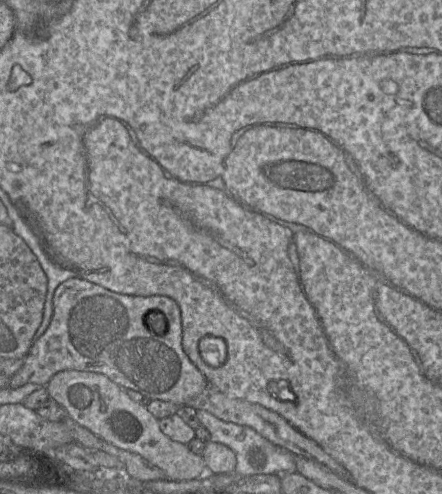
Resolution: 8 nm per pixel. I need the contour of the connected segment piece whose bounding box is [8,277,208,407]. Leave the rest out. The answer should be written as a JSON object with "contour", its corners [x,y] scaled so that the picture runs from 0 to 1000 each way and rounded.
{"contour":[[[181,561],[152,565],[124,587],[115,654],[68,702],[50,745],[20,765],[18,783],[41,785],[61,775],[102,781],[127,755],[145,749],[226,755],[339,810],[382,812],[405,824],[421,822],[471,781],[462,759],[414,709],[410,630],[398,609],[369,597],[262,593]]]}

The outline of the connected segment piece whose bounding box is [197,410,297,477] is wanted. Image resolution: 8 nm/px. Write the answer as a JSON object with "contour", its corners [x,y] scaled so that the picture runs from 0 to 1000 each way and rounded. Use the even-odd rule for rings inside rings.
{"contour":[[[446,830],[446,844],[455,860],[471,870],[477,893],[518,905],[534,923],[532,957],[548,966],[575,962],[629,962],[672,955],[665,921],[624,903],[575,868],[509,854],[464,830]]]}

